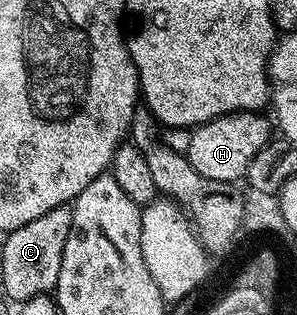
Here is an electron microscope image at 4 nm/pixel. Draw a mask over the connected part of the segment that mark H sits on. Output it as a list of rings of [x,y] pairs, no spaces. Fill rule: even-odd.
[[[261,111],[233,112],[199,124],[191,131],[191,142],[185,152],[192,169],[204,178],[220,184],[229,185],[232,180],[238,179],[241,181],[245,177],[249,163],[272,139],[271,121],[266,121],[262,115]]]

